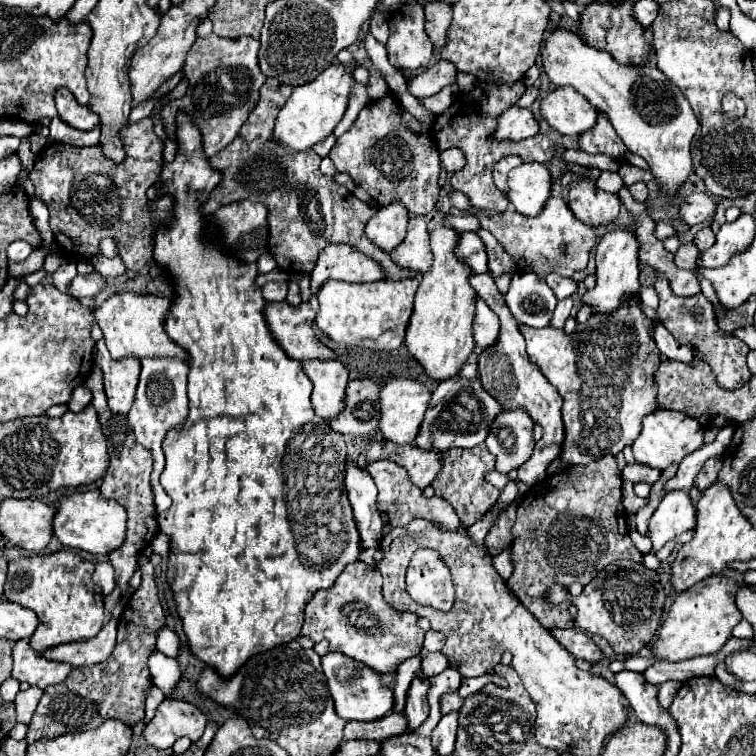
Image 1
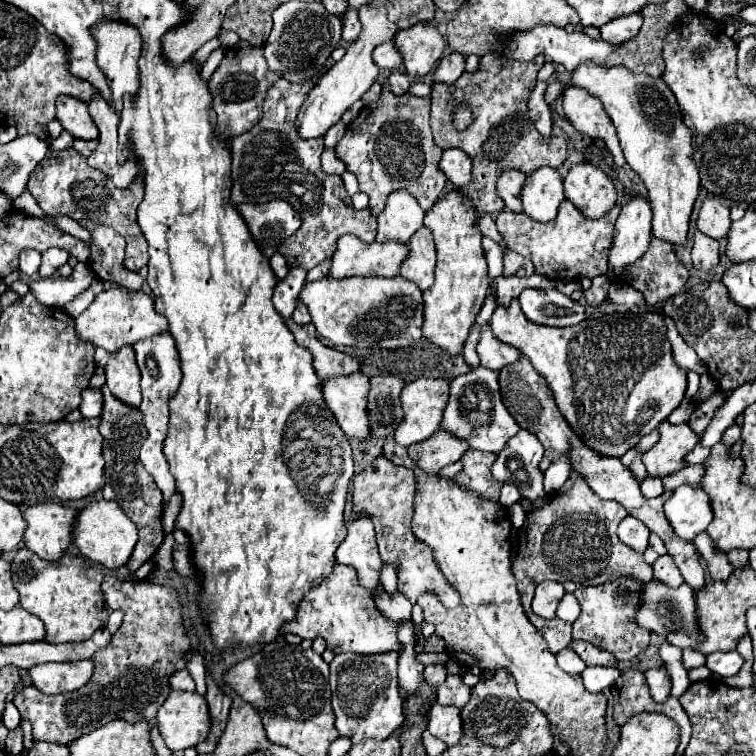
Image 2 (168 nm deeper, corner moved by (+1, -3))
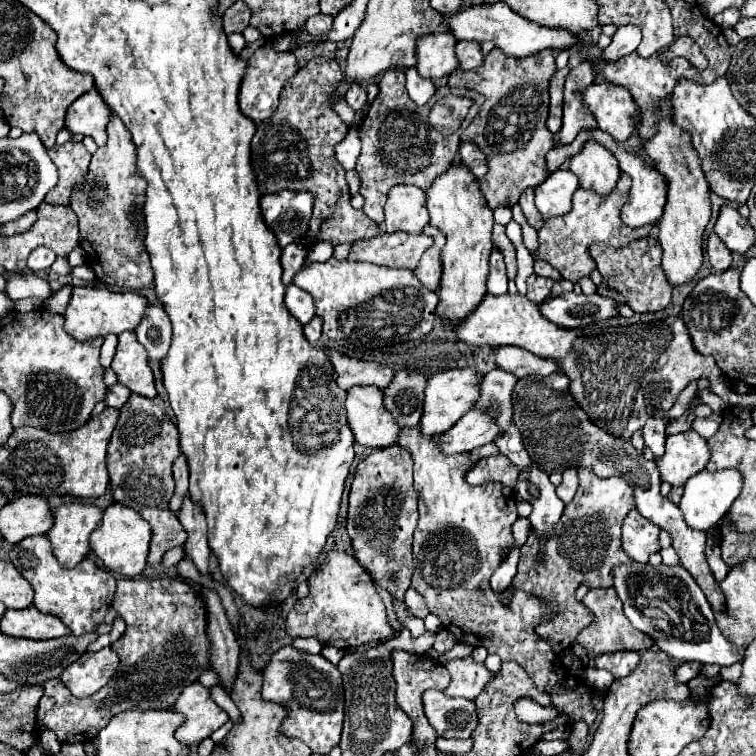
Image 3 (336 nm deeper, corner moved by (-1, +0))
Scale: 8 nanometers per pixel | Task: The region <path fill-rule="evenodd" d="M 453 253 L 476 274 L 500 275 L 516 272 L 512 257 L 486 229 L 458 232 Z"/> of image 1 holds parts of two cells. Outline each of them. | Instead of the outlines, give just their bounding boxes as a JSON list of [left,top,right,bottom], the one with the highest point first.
[[473,229,516,275],[453,232,490,274]]

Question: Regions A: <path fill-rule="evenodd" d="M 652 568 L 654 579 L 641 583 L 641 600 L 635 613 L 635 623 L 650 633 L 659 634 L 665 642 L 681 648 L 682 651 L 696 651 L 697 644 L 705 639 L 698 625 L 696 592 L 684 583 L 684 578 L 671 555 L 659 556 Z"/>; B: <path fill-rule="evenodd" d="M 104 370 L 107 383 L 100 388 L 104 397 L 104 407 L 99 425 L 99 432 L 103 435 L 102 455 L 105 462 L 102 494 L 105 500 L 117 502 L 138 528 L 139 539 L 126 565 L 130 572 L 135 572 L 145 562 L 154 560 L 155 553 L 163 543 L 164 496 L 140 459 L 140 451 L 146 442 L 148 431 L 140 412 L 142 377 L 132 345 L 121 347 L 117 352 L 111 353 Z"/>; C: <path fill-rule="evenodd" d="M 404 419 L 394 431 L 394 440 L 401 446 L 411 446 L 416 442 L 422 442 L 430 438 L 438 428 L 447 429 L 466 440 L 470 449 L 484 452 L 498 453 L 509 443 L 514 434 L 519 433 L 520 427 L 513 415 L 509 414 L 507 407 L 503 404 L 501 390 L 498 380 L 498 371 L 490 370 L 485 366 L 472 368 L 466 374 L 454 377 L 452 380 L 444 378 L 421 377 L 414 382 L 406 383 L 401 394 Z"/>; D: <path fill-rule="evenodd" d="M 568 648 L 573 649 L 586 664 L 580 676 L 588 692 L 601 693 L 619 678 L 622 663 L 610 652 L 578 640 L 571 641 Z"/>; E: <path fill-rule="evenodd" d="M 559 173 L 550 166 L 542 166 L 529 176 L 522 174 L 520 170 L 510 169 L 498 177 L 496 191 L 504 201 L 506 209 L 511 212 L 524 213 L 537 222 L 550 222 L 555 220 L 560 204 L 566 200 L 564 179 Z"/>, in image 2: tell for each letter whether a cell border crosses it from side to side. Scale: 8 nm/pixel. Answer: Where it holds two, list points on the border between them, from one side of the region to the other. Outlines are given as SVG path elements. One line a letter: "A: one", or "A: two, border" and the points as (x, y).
A: two, border (653, 579), (661, 580), (672, 586), (684, 583)
B: two, border (106, 385), (112, 395), (129, 405), (139, 407)
C: two, border (450, 380), (447, 403), (441, 416), (440, 427)
D: two, border (586, 666), (598, 664), (619, 668)
E: two, border (527, 176), (520, 196), (523, 212)

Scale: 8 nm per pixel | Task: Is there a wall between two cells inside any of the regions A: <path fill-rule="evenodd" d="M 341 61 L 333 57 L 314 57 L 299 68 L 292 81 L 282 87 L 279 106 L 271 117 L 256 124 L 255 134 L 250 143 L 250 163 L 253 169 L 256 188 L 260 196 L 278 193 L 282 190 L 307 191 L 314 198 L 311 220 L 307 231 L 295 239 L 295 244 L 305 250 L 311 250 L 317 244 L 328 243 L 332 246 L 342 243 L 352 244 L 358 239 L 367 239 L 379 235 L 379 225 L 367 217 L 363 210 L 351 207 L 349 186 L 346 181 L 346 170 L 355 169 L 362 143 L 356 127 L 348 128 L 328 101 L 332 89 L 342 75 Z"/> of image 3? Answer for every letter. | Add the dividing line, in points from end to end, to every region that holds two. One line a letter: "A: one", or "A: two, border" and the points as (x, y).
A: two, border (348, 128), (344, 137), (333, 148), (334, 158), (346, 169)

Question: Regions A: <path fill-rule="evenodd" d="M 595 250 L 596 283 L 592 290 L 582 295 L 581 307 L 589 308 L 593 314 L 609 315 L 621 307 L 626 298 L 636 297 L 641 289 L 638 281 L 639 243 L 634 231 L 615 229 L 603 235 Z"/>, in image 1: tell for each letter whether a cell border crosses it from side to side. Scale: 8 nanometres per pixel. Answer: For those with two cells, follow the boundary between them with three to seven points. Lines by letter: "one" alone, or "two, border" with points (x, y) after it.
A: one

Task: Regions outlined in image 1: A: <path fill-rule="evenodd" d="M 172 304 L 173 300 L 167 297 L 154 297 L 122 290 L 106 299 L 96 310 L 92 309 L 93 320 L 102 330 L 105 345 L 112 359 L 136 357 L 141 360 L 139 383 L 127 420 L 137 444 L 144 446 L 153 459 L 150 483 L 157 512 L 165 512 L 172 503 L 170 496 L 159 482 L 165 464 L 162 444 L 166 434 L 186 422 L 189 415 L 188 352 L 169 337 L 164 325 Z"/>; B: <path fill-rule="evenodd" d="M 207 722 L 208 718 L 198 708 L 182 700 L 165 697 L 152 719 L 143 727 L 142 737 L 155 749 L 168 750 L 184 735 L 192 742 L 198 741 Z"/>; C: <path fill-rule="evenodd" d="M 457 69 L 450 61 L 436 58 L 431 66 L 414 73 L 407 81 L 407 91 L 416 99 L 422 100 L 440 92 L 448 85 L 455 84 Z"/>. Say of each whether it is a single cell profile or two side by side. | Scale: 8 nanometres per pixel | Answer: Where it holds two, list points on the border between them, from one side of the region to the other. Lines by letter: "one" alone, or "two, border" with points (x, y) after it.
A: two, border (140, 359), (142, 357), (177, 357), (186, 362)
B: one
C: one

